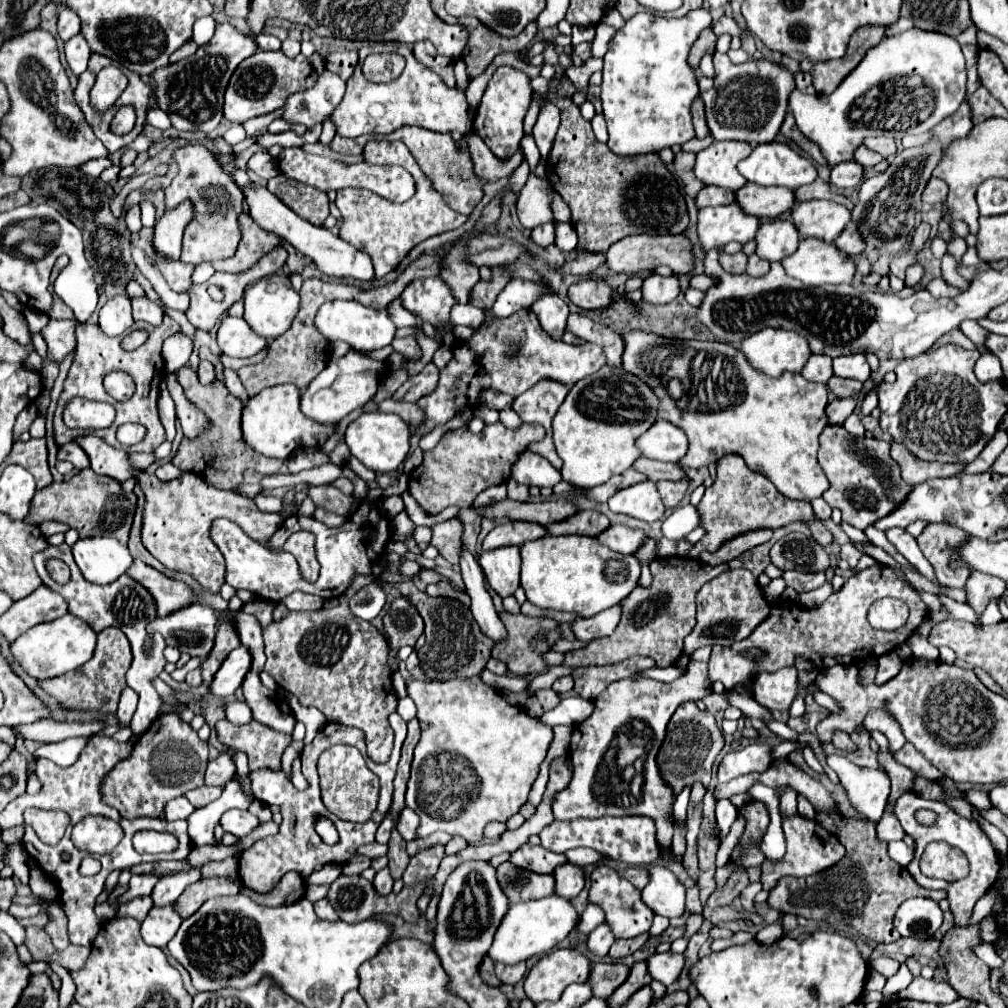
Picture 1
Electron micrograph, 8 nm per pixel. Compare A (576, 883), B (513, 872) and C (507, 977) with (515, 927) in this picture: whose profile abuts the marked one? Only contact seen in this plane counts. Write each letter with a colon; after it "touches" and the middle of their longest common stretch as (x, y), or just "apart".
A: touches (562, 896)
B: touches (532, 899)
C: touches (509, 965)

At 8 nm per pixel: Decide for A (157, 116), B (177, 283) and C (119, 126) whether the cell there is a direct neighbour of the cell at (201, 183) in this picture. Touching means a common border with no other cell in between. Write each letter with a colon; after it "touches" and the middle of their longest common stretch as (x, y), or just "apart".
A: apart
B: touches (187, 263)
C: apart

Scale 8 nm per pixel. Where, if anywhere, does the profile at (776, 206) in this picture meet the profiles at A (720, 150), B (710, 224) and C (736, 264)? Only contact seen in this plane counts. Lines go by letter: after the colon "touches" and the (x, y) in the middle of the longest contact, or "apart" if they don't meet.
A: touches (742, 186)
B: touches (745, 212)
C: apart

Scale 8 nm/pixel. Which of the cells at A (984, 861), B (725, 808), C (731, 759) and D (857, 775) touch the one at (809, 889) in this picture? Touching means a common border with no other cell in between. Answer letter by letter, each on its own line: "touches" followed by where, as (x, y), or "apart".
A: touches (923, 886)
B: apart
C: apart
D: touches (867, 820)

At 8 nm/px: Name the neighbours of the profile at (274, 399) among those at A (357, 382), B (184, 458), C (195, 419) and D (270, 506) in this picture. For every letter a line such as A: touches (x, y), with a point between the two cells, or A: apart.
A: touches (308, 416)
B: touches (249, 446)
C: apart
D: apart

